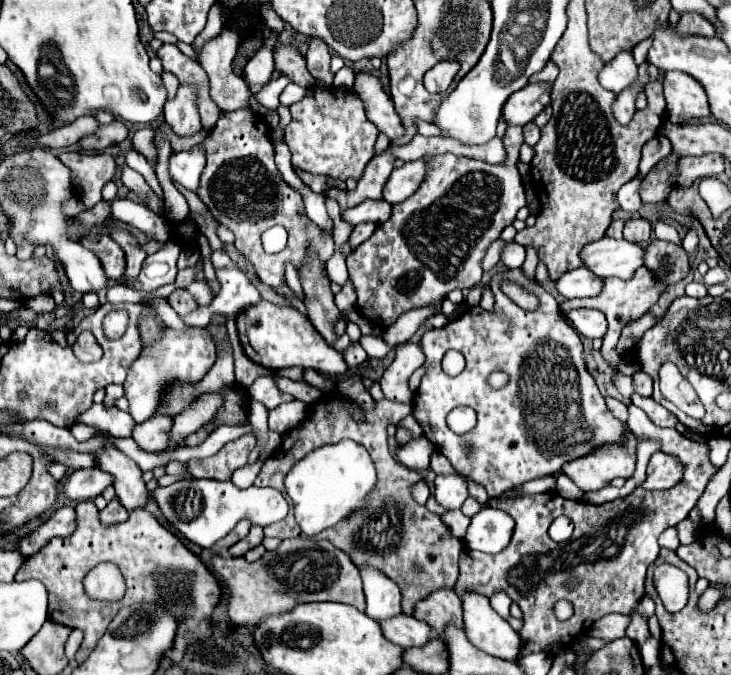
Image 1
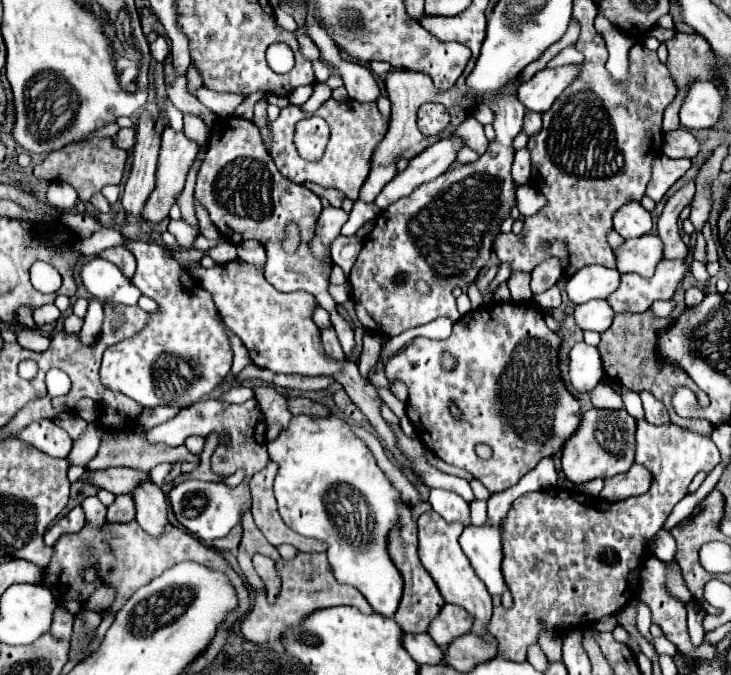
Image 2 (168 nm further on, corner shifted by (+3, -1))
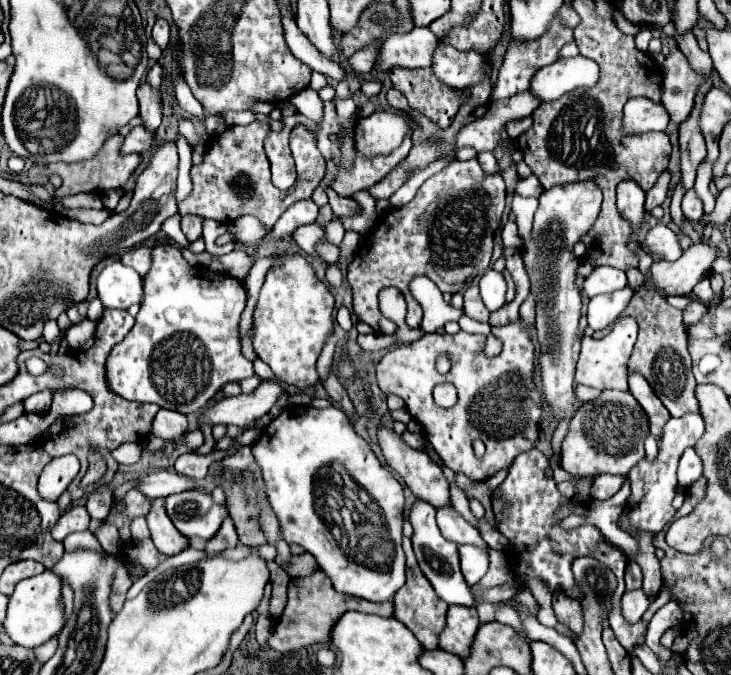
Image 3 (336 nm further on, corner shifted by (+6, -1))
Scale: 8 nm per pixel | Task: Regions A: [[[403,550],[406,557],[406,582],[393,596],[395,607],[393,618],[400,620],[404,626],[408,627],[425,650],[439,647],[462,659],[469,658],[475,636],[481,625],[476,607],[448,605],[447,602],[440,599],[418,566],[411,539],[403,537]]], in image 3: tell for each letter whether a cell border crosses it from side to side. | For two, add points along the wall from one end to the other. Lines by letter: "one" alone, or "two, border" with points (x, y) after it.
A: two, border (449, 605), (446, 610), (445, 625), (438, 636), (439, 646)

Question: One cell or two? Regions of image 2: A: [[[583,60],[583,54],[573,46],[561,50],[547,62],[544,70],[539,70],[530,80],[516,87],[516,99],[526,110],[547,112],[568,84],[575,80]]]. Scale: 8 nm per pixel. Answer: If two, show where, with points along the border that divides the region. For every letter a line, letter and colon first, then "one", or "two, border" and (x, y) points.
A: two, border (579, 65), (571, 63), (552, 68), (546, 67)

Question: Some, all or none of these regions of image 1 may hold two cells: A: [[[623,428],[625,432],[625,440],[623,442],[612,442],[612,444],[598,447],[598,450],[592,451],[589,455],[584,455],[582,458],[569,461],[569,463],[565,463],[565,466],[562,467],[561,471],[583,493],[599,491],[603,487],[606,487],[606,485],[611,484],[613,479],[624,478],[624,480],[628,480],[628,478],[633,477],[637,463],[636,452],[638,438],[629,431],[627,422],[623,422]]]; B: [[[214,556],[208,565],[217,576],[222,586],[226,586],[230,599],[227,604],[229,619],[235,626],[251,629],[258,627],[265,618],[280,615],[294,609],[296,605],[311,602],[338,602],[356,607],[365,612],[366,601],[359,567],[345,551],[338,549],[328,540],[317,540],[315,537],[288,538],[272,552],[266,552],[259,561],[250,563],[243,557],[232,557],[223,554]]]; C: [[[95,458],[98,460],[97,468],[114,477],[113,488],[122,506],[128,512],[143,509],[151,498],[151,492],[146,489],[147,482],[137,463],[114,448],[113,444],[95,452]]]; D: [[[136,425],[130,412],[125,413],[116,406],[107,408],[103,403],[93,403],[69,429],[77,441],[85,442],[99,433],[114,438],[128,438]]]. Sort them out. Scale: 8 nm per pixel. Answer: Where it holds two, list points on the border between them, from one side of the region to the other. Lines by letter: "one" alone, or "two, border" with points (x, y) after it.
A: one
B: one
C: one
D: two, border (76, 424), (82, 422), (93, 426), (100, 432)

